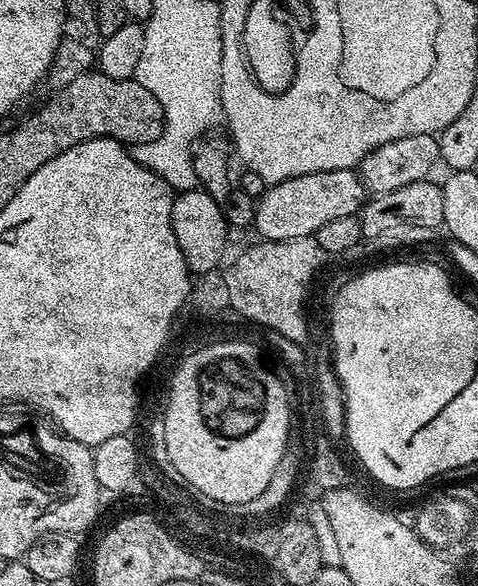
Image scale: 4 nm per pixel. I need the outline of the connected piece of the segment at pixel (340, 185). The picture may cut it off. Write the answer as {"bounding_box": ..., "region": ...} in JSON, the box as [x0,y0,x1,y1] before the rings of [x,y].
{"bounding_box":[255,169,366,241],"region":[[[339,169],[338,171],[322,171],[321,173],[311,173],[310,175],[298,175],[294,179],[277,181],[267,189],[264,196],[256,202],[256,223],[255,232],[260,232],[259,236],[265,241],[285,241],[286,239],[298,239],[299,237],[310,237],[315,235],[319,229],[326,227],[326,223],[331,223],[334,219],[346,219],[347,217],[357,216],[366,204],[366,190],[359,172],[356,169]]]}

